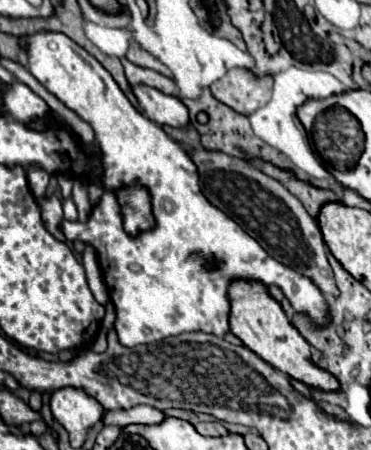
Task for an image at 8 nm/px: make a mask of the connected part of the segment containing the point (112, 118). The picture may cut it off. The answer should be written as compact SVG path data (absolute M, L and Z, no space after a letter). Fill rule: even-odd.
M38 31L32 35L22 35L20 47L28 55L28 69L30 73L50 91L54 93L62 103L66 103L72 111L76 111L84 121L88 121L96 133L96 141L102 149L102 163L104 163L104 195L100 203L92 209L92 217L86 223L80 221L66 221L60 225L62 233L66 233L66 239L92 243L98 253L98 263L104 273L104 281L108 287L108 295L116 307L116 335L120 345L134 347L142 343L160 341L164 337L180 335L186 331L204 331L218 337L224 337L228 327L228 313L230 313L230 301L228 301L228 283L232 279L258 279L264 285L276 283L284 295L290 299L292 307L296 311L308 313L310 319L314 319L320 325L326 325L330 321L328 317L328 305L320 293L320 289L300 273L284 267L282 263L274 261L248 233L244 233L230 217L226 217L220 209L210 205L206 197L200 191L198 185L198 173L196 165L184 151L180 143L170 139L160 125L150 121L146 115L136 111L132 103L126 99L122 89L116 85L112 75L90 55L86 53L78 43L74 43L64 33L56 31ZM124 185L146 185L152 195L152 211L156 217L156 229L140 233L138 237L130 237L122 229L122 213L120 205L116 203L114 189L120 189ZM216 259L222 265L214 271L208 271L208 263Z

